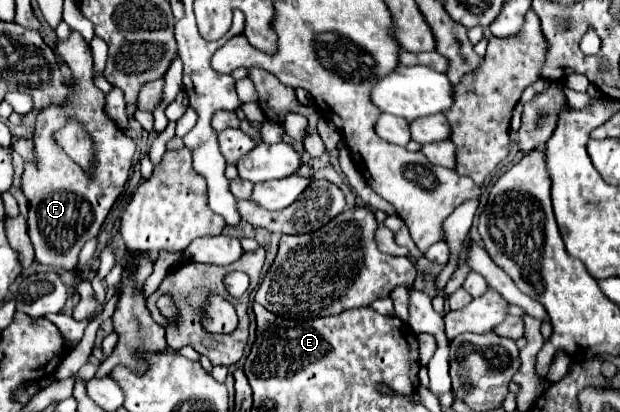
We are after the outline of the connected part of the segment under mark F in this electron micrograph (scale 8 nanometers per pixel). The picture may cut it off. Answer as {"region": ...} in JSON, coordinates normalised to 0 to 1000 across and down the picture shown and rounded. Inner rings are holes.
{"region":[[[116,73],[106,97],[90,92],[90,126],[103,141],[103,150],[116,170],[119,218],[113,233],[113,252],[103,257],[100,267],[84,257],[77,267],[61,272],[58,316],[55,316],[58,398],[42,398],[42,413],[35,422],[35,466],[48,490],[45,568],[58,612],[58,631],[74,646],[97,646],[100,655],[119,655],[129,602],[135,597],[135,587],[158,573],[181,495],[203,451],[219,350],[171,277],[171,243],[168,243],[171,228],[158,218],[148,199],[148,165],[152,165],[148,121],[142,102],[132,92],[132,83]],[[110,286],[129,291],[155,345],[155,388],[152,388],[148,427],[135,422],[135,413],[103,374],[103,364],[90,350],[84,330],[84,320],[97,316]]]}

